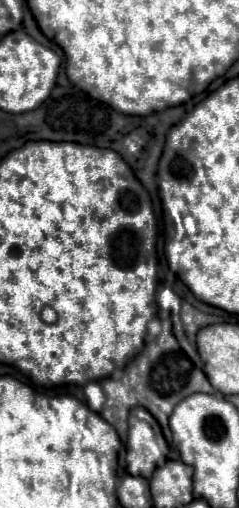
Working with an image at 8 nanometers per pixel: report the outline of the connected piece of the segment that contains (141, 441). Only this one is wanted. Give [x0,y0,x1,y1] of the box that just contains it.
[126,407,169,479]

